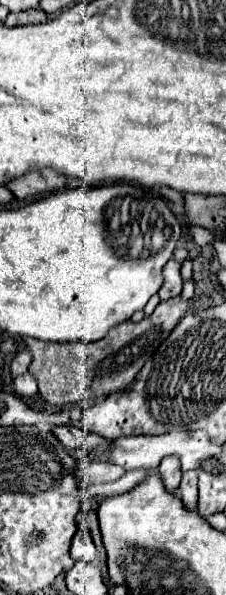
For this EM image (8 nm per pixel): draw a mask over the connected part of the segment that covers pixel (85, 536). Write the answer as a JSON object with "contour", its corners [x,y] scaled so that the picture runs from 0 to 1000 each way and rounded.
{"contour":[[[345,866],[345,892],[336,892],[336,903],[319,909],[319,919],[310,919],[310,936],[327,943],[363,939],[363,943],[416,943],[425,939],[425,919],[416,919],[416,909],[381,889],[381,879],[363,872],[363,866]]]}

